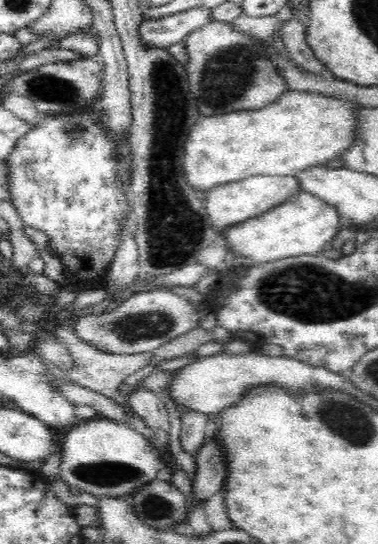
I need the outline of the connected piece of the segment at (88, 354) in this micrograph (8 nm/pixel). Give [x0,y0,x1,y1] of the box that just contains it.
[52,321,152,407]

